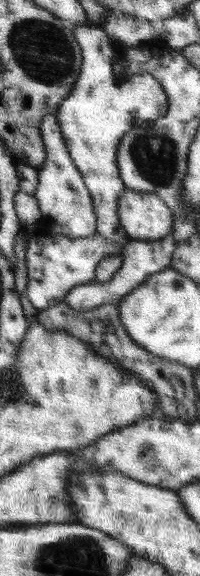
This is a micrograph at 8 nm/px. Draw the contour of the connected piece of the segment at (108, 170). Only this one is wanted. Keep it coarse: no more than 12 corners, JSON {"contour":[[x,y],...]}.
{"contour":[[75,25],[81,73],[59,103],[96,233],[131,238],[118,206],[125,133],[168,111],[151,74],[117,76],[114,44]]}

